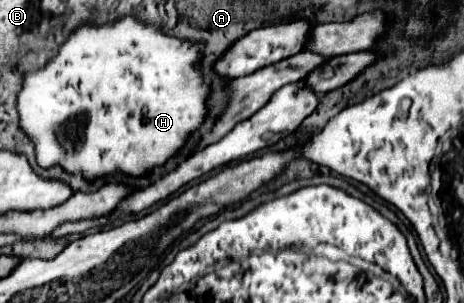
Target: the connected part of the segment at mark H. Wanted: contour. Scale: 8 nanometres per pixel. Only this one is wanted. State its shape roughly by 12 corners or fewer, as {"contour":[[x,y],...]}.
{"contour":[[133,17],[25,75],[37,163],[163,165],[205,117],[201,45]]}

